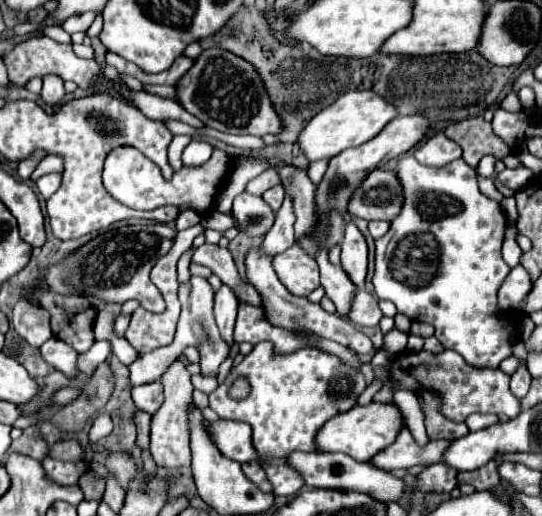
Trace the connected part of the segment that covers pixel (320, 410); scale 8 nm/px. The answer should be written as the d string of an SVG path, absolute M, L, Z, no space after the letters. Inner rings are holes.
M262 341L254 345L250 355L230 371L228 379L210 393L210 409L222 419L248 423L252 427L252 445L260 465L274 485L274 495L296 495L304 487L304 479L292 465L288 465L288 455L294 451L318 451L314 443L318 429L334 415L350 411L364 389L366 381L362 371L352 371L352 367L340 363L332 353L300 349L292 355L274 355L272 343ZM236 377L246 377L250 385L250 395L240 401L228 397Z

